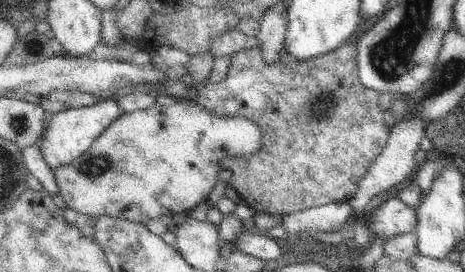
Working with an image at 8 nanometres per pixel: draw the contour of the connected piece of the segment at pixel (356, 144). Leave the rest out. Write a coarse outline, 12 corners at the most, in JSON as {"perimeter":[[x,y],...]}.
{"perimeter":[[345,42],[238,51],[199,90],[262,146],[220,163],[257,214],[349,201],[389,135]]}

